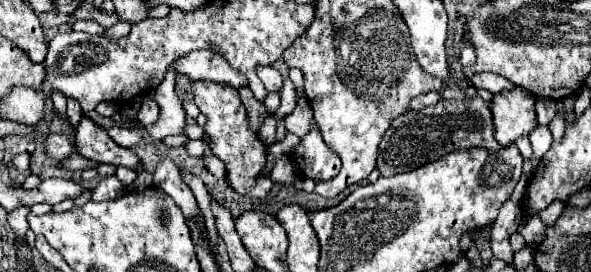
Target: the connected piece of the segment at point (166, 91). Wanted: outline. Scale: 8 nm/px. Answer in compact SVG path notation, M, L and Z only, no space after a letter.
M169 67L165 81L153 91L155 101L161 107L161 115L159 121L147 127L147 133L153 139L163 139L167 135L179 135L183 133L185 127L185 111L181 105L181 99L175 93L175 75Z

